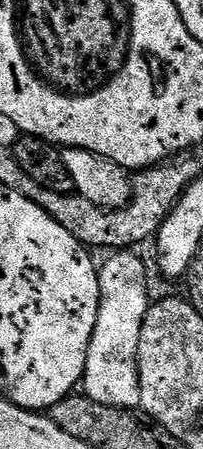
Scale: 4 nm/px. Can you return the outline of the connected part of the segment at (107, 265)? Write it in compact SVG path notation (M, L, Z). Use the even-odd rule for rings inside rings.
M118 250L98 268L100 282L100 306L96 318L96 330L88 346L86 373L82 376L81 387L90 400L104 406L137 409L140 405L138 389L138 347L140 326L152 303L146 297L146 268L139 253L134 250Z

